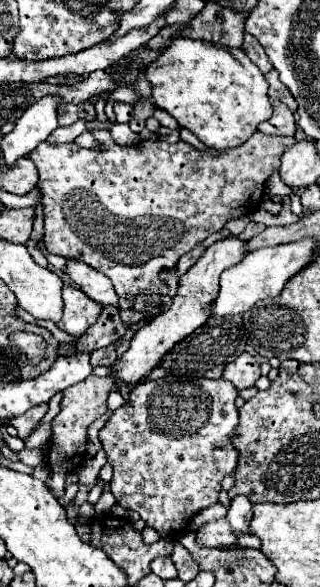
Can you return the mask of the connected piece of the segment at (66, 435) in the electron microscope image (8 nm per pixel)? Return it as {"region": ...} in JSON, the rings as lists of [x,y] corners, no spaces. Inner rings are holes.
{"region":[[[87,377],[87,381],[79,381],[79,385],[71,385],[71,389],[63,391],[61,413],[53,419],[51,429],[51,447],[49,447],[49,467],[53,475],[49,477],[49,489],[59,497],[65,493],[65,475],[75,471],[81,461],[85,459],[85,445],[87,445],[87,427],[107,413],[107,395],[113,389],[111,377]]]}

